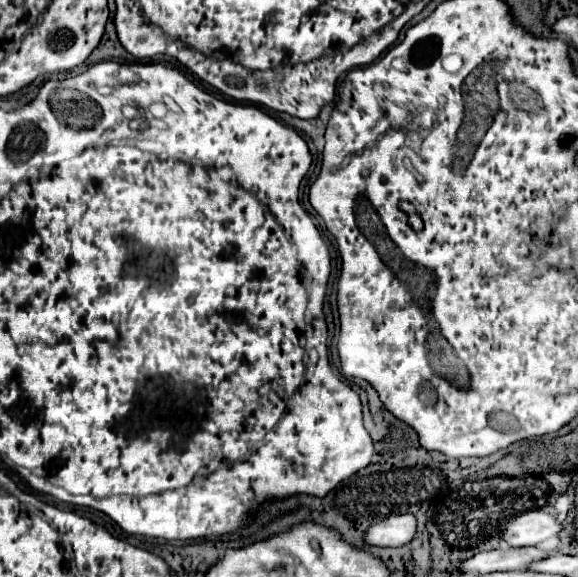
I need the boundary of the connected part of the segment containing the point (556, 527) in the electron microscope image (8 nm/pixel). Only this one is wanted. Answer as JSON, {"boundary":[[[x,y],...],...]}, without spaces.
{"boundary":[[[530,511],[514,519],[502,533],[502,539],[510,547],[538,545],[550,537],[556,537],[562,529],[562,523],[556,515],[544,511]]]}

